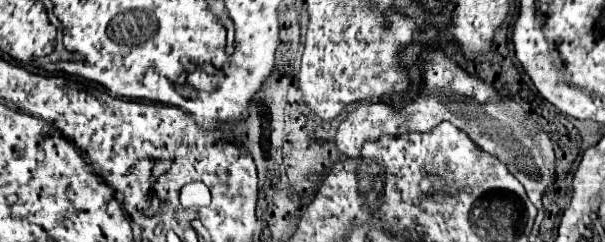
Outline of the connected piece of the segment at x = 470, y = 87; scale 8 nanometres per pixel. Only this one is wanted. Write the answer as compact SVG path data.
M427 50L423 78L425 86L419 98L399 110L385 104L361 104L357 110L353 110L337 130L337 148L349 158L359 158L361 146L365 142L379 140L383 134L427 134L441 122L451 122L467 132L467 136L471 136L471 140L483 152L487 150L503 160L503 164L511 168L511 174L523 184L529 200L537 200L537 204L541 204L539 200L543 190L555 180L555 152L549 136L539 128L539 124L533 122L517 102L499 96L493 86L487 86L481 80L469 76L439 50Z

